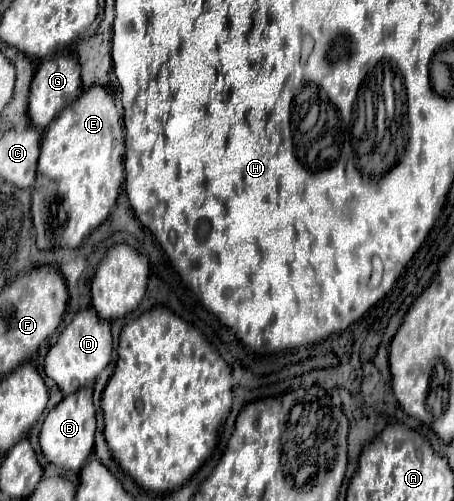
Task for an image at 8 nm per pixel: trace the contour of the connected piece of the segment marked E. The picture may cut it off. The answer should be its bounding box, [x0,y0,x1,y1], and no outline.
[32,87,124,249]

